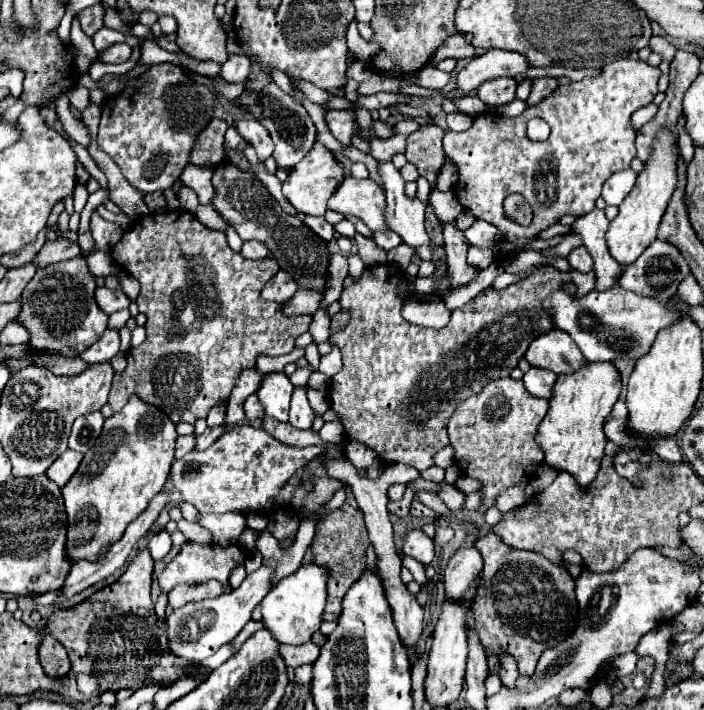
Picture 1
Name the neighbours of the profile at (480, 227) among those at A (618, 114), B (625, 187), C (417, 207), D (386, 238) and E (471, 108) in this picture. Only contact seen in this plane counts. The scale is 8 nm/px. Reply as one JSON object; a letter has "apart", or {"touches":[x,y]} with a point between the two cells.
{"A":{"touches":[492,225]},"B":"apart","C":"apart","D":"apart","E":"apart"}

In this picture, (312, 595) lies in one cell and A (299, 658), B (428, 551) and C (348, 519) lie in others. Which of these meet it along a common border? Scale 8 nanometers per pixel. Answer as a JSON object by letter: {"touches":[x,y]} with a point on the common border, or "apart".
{"A":{"touches":[296,644]},"B":"apart","C":{"touches":[326,585]}}

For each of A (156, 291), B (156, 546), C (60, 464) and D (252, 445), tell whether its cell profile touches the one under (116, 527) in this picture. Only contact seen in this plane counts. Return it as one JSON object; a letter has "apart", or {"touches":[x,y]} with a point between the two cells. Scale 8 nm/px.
{"A":{"touches":[148,403]},"B":"apart","C":{"touches":[74,474]},"D":{"touches":[169,469]}}

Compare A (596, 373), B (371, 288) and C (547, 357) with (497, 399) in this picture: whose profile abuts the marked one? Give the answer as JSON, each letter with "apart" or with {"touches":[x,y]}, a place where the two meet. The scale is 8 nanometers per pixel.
{"A":{"touches":[537,431]},"B":{"touches":[465,399]},"C":"apart"}

